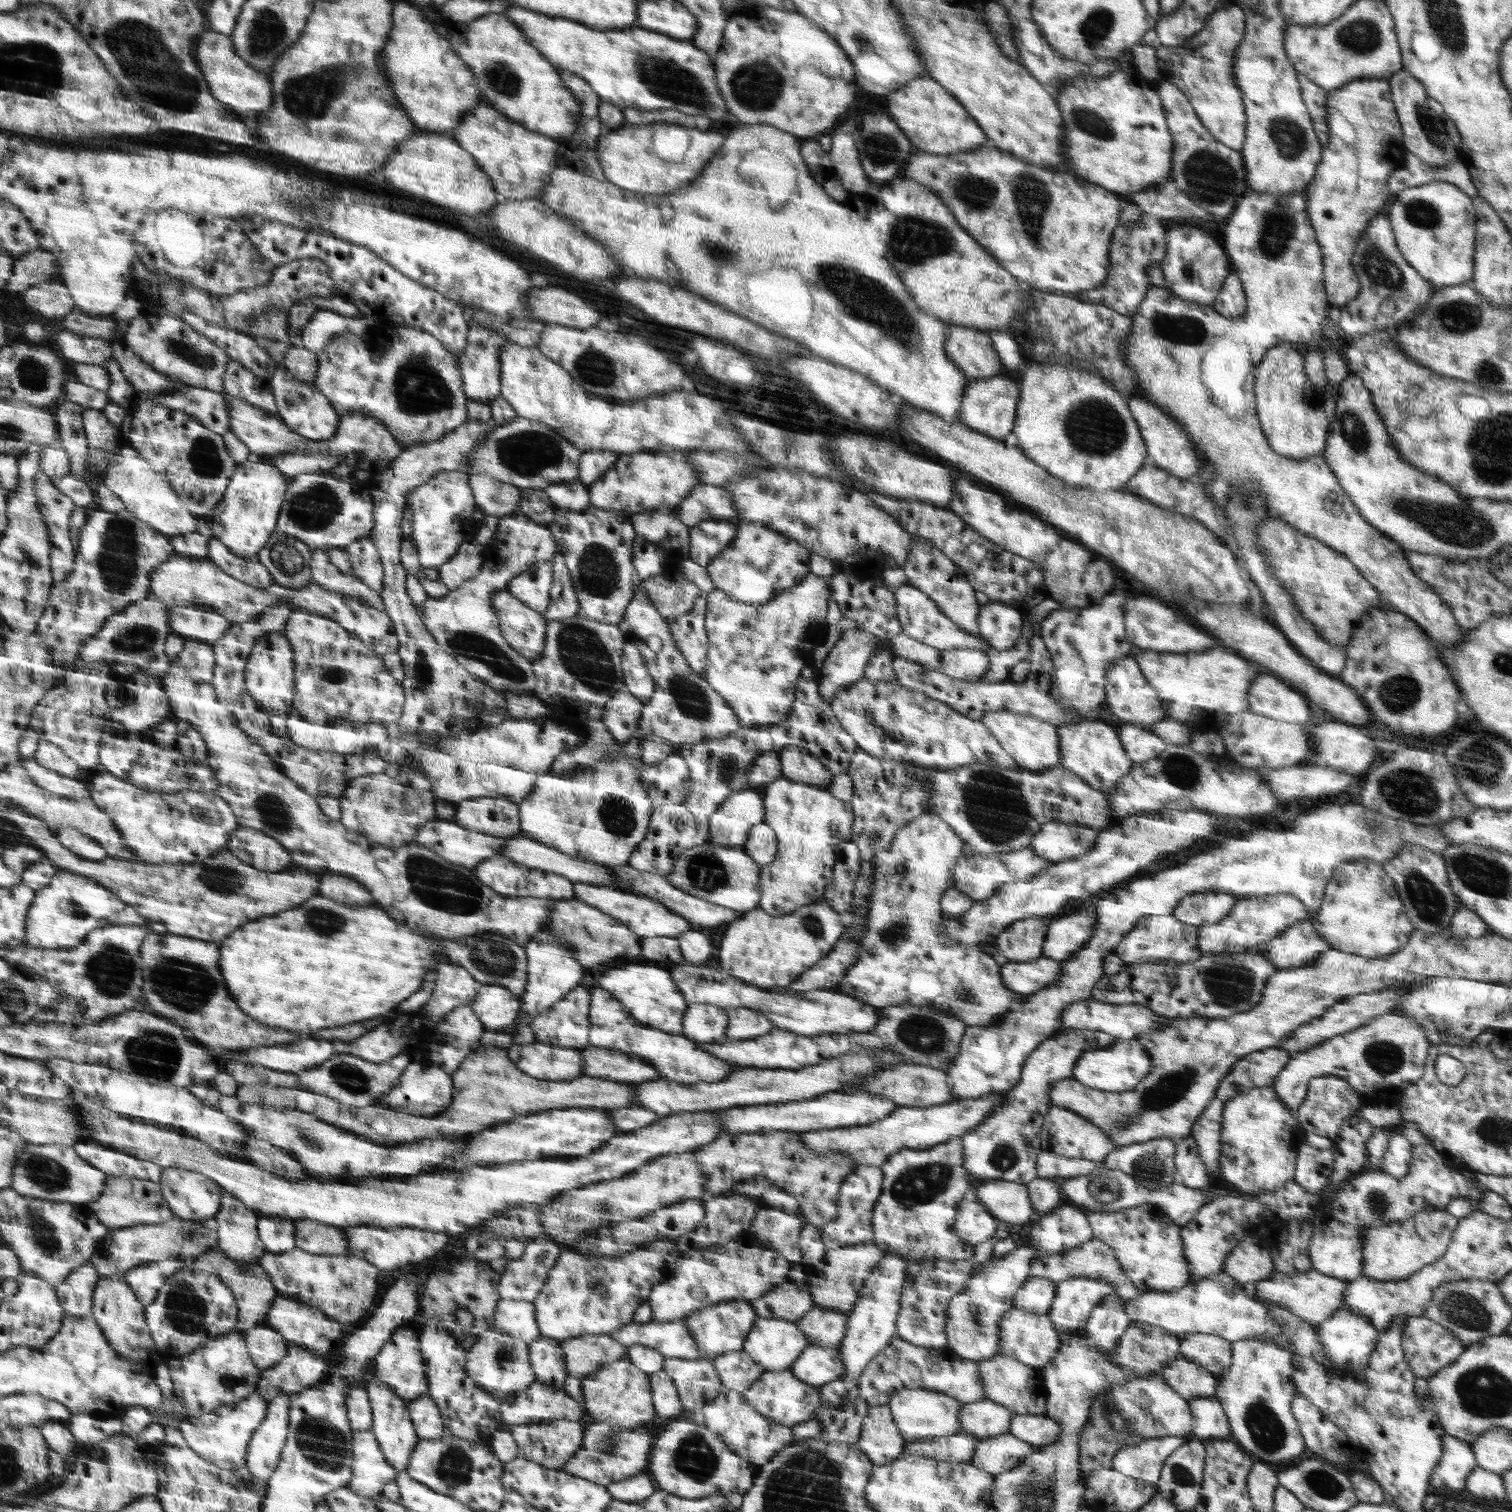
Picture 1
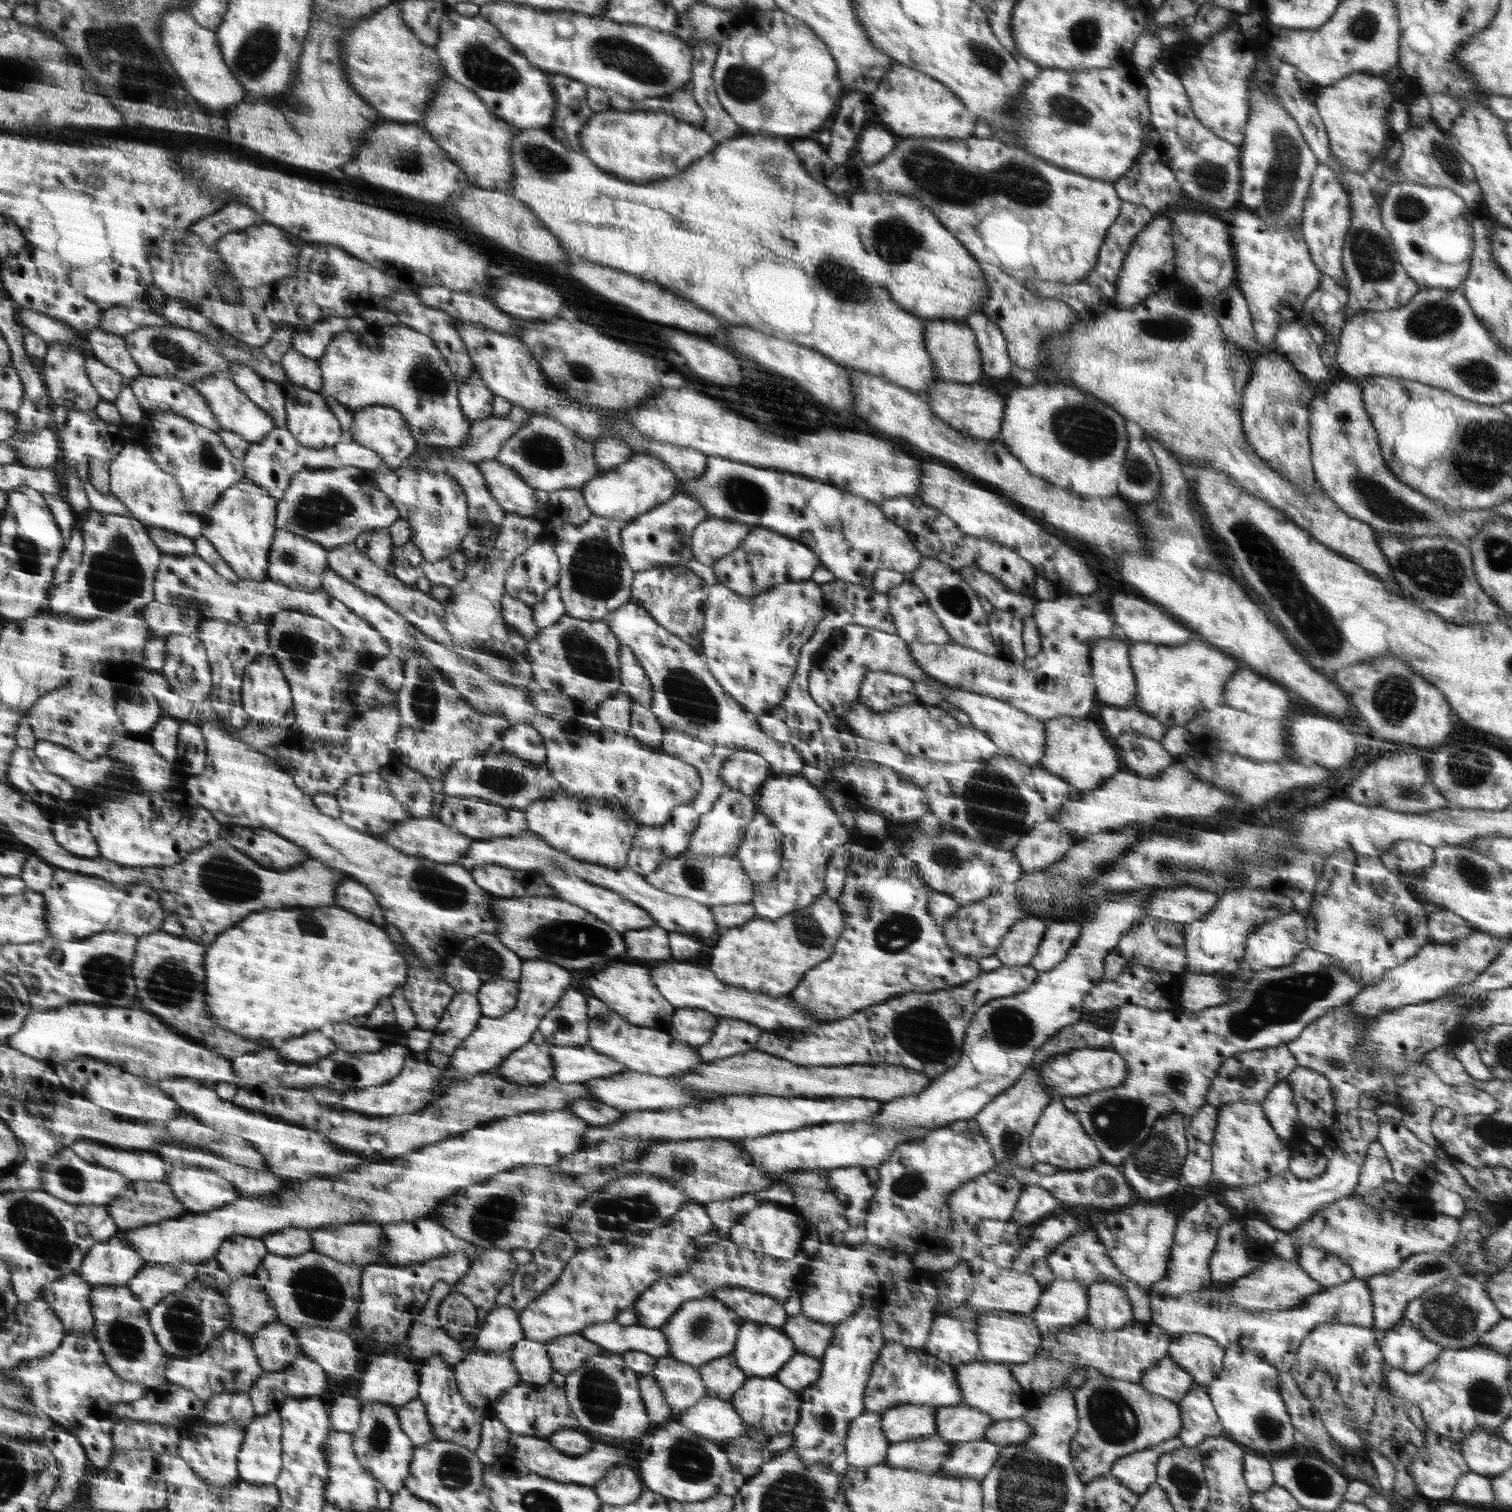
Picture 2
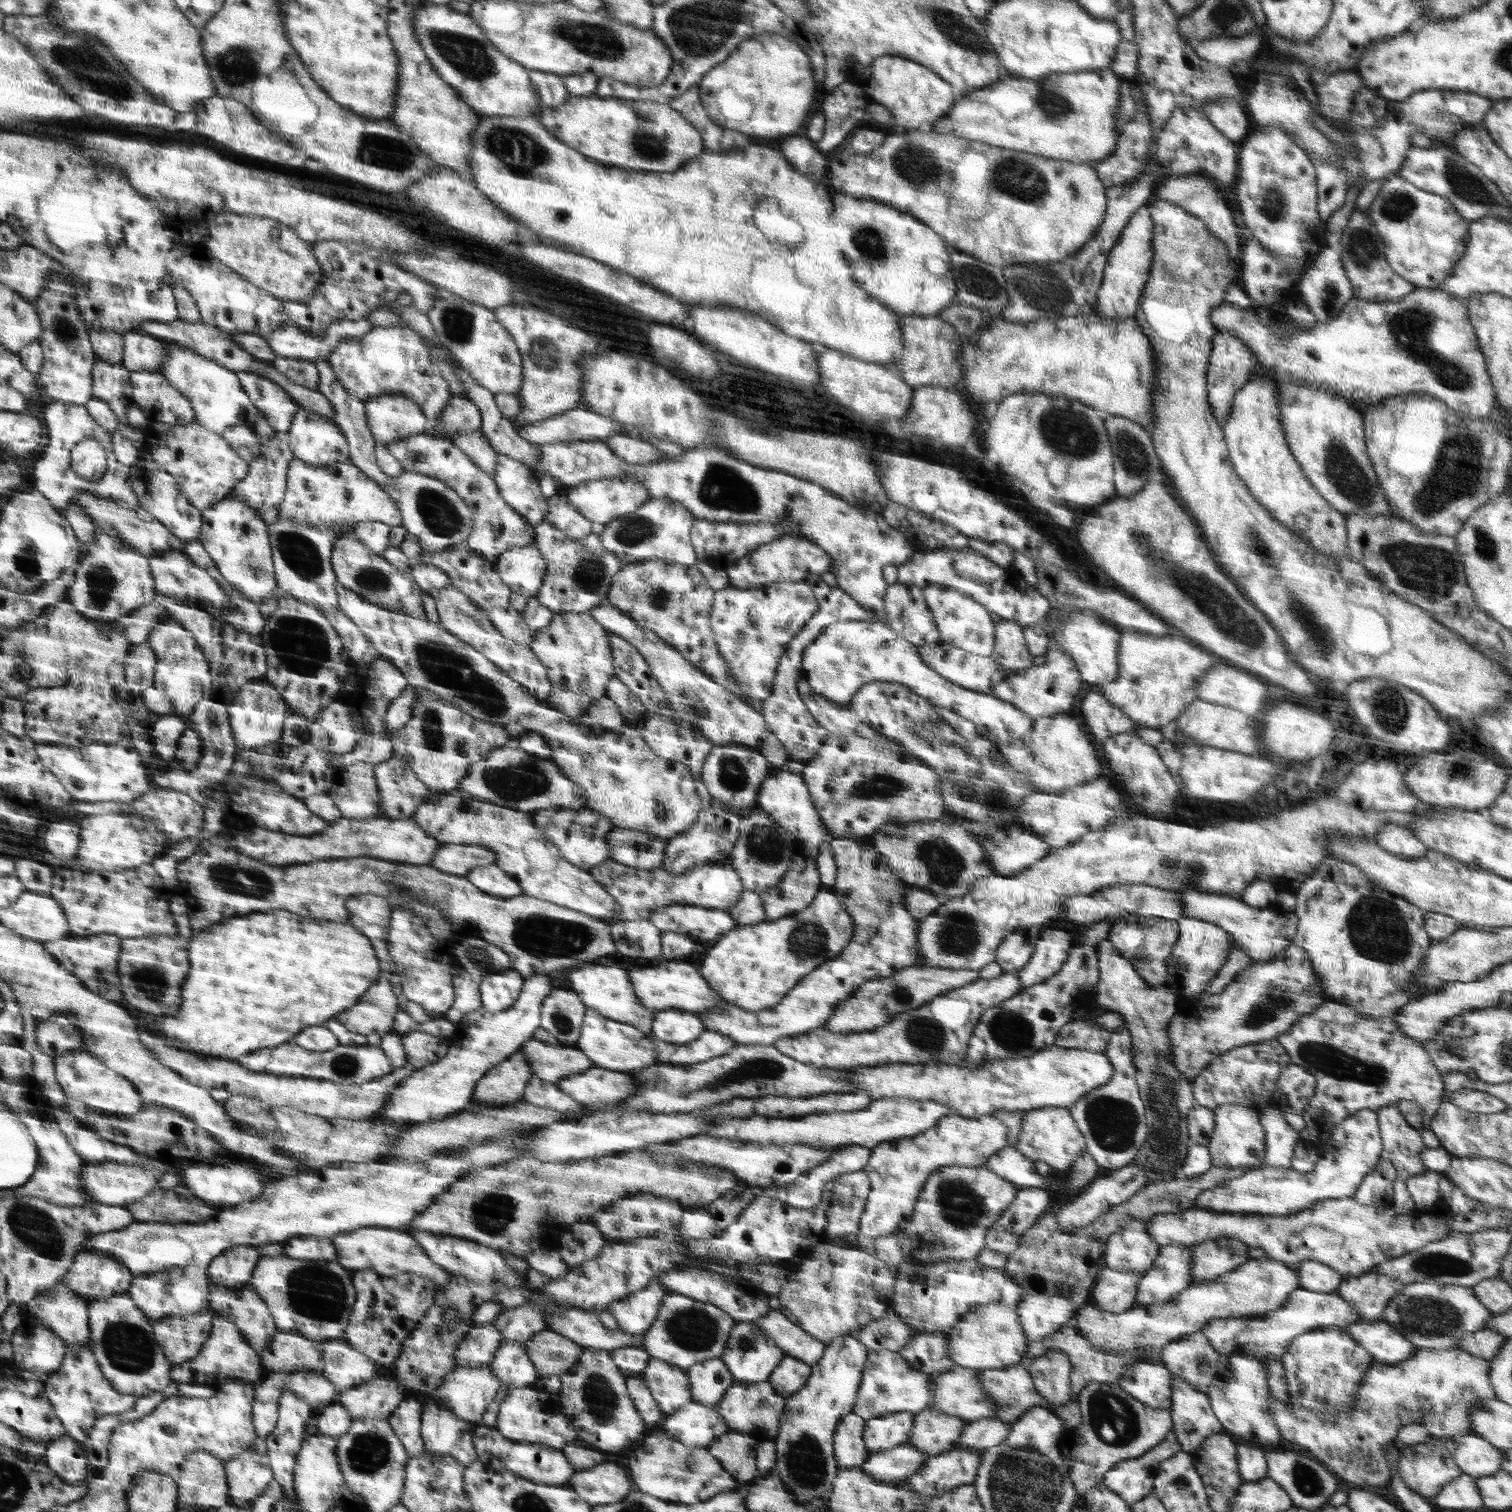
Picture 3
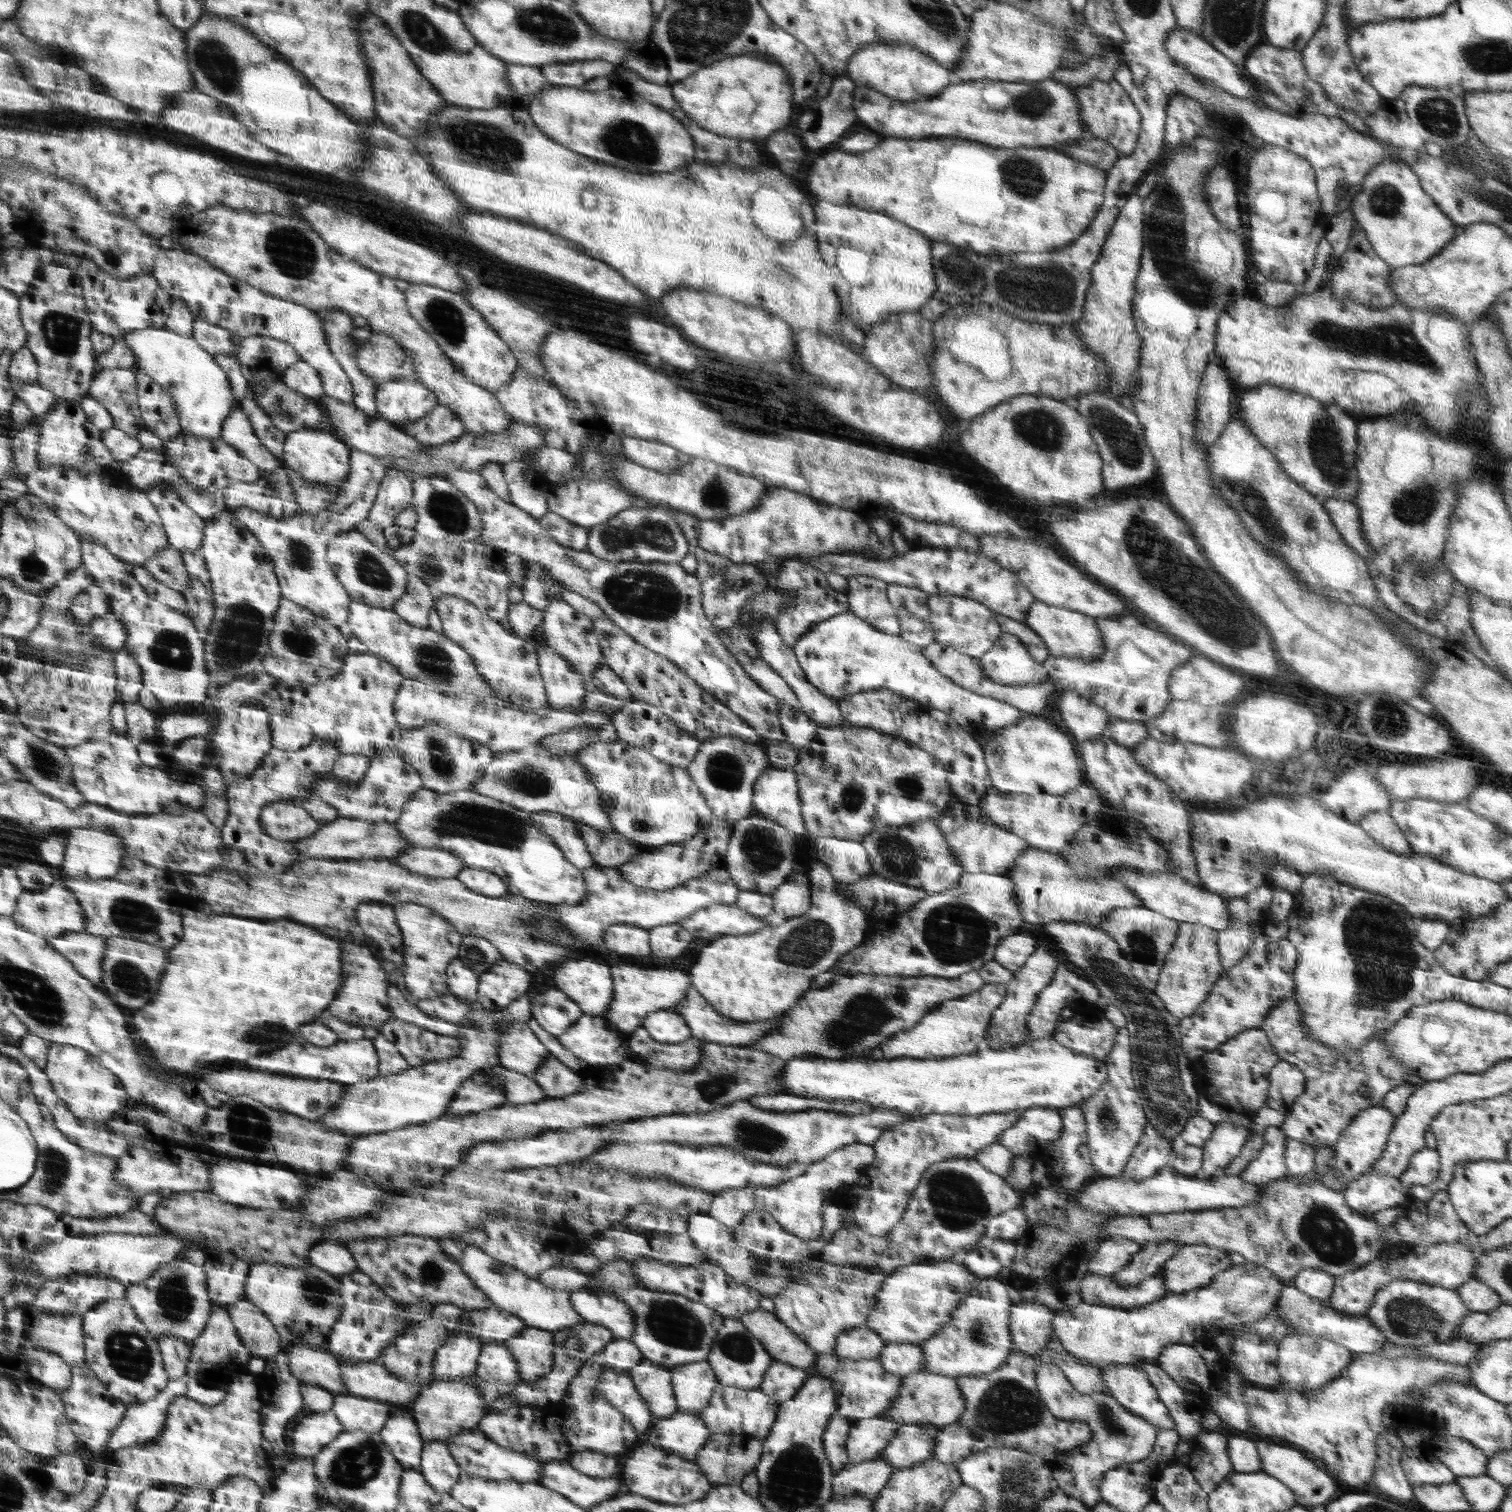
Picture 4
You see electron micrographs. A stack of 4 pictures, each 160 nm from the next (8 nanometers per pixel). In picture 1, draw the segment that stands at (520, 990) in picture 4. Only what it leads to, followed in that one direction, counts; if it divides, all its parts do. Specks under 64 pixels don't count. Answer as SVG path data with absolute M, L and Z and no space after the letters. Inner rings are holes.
M482 985L471 1005L488 1031L504 1031L514 1026L522 1002L511 989L498 985Z

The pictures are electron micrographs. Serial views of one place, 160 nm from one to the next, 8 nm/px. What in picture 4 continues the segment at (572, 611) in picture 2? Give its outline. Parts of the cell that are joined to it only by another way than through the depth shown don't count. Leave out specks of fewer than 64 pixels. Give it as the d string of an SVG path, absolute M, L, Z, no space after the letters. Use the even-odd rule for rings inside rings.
M530 561L526 563L527 573L520 582L520 587L523 589L523 600L532 608L537 608L542 611L546 610L548 603L554 599L561 598L560 584L551 576L550 571L544 564Z

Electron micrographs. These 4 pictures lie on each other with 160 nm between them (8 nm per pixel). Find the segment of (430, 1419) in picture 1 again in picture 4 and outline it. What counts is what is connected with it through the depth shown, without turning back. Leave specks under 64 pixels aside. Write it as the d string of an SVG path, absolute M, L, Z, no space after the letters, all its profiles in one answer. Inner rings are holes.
M405 1408L390 1416L379 1433L390 1454L404 1469L420 1466L424 1442L411 1410Z

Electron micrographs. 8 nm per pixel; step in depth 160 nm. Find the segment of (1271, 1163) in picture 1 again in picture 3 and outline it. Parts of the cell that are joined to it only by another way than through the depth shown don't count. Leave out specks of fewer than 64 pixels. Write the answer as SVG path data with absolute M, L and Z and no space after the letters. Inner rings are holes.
M1221 1104L1213 1110L1213 1113L1215 1114L1215 1127L1207 1146L1213 1166L1246 1167L1247 1170L1264 1167L1265 1132L1259 1121L1260 1112L1242 1105Z

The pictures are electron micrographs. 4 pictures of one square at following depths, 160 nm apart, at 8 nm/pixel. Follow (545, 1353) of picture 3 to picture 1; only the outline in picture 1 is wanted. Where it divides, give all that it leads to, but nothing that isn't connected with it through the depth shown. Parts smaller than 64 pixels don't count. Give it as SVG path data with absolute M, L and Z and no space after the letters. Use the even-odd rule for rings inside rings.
M608 1333L582 1335L562 1341L567 1373L579 1379L600 1370L608 1363L627 1358L628 1350L626 1345L620 1344Z

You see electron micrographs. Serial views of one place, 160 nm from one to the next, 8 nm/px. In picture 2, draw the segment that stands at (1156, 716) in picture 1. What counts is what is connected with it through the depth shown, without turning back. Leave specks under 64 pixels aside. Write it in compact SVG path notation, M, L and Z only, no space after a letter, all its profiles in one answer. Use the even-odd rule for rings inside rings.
M1094 639L1091 642L1091 675L1097 700L1113 707L1135 706L1136 683L1126 639Z

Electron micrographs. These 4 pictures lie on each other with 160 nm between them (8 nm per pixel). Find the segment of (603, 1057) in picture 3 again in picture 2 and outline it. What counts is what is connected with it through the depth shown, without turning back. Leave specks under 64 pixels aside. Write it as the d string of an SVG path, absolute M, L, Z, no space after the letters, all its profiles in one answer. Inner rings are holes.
M588 998L586 1002L589 1032L587 1045L596 1049L596 1052L604 1053L626 1064L627 1070L654 1076L675 1077L686 1075L688 1071L696 1071L706 1063L694 1045L676 1040L667 1031L636 1026L598 998Z

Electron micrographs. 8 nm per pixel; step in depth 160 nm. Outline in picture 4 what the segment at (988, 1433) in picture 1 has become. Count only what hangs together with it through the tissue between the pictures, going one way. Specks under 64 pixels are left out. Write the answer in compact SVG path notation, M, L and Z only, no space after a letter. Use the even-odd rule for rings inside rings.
M934 1424L900 1426L888 1448L878 1456L893 1468L906 1469L930 1459L941 1428Z

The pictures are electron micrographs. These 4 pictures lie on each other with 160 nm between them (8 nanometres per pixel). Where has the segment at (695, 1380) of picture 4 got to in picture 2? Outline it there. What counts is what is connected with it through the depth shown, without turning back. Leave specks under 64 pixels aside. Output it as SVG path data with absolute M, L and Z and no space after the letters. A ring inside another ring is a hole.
M733 1354L697 1367L707 1396L730 1401L732 1395L747 1382L747 1373L743 1371Z

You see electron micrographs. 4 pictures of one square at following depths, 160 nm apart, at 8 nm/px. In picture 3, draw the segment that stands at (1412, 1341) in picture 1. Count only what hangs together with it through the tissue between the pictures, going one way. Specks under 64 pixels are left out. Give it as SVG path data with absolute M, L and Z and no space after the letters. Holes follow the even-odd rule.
M1384 1320L1358 1321L1342 1330L1380 1363L1395 1363L1412 1356L1417 1348Z

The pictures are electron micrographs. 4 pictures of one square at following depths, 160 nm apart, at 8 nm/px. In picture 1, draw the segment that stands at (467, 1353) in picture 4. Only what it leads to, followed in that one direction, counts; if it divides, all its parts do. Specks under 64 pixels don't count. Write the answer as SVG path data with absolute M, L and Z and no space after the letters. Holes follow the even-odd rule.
M500 1299L493 1327L515 1340L529 1343L543 1336L536 1319L536 1305L527 1300Z

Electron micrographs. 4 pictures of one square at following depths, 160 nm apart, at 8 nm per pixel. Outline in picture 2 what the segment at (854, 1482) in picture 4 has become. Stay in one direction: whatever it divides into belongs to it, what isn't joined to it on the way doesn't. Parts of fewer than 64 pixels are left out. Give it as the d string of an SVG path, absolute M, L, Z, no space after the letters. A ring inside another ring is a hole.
M939 1434L913 1441L891 1443L886 1463L920 1472L937 1472L956 1444L952 1440L942 1438Z

